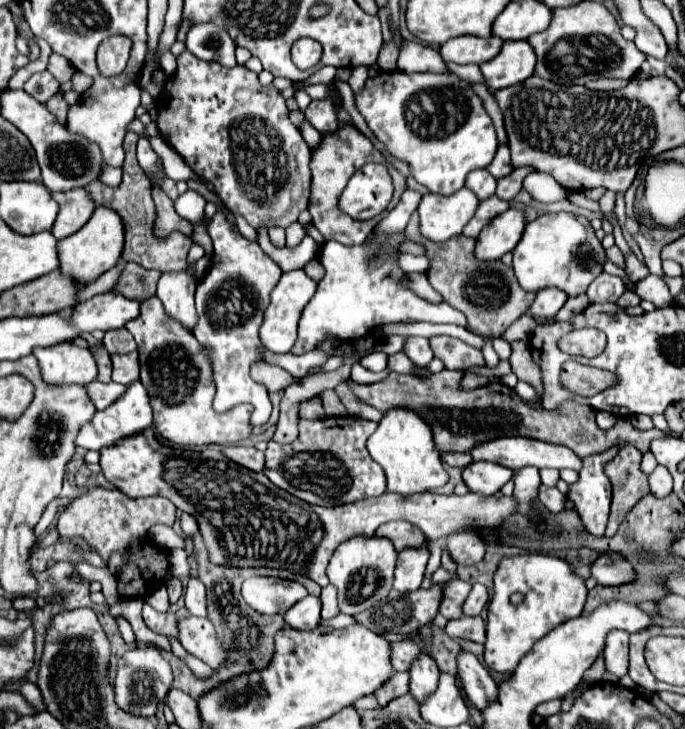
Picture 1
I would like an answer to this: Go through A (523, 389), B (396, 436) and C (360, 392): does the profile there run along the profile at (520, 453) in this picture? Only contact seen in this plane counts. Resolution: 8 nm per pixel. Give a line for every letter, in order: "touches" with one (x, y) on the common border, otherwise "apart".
A: apart
B: apart
C: touches (530, 438)

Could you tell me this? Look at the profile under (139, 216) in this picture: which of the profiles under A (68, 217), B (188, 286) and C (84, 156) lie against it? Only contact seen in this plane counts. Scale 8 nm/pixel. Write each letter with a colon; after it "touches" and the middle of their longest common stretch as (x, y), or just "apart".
A: touches (89, 196)
B: touches (174, 271)
C: touches (91, 182)

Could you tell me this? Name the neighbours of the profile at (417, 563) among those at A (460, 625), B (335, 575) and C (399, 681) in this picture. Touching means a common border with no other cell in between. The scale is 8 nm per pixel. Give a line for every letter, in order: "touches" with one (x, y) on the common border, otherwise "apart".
A: apart
B: touches (394, 570)
C: apart

